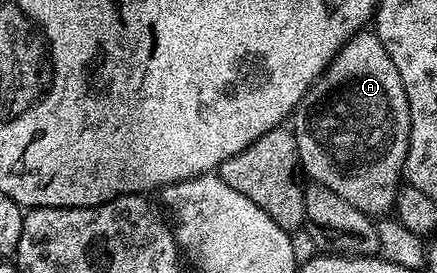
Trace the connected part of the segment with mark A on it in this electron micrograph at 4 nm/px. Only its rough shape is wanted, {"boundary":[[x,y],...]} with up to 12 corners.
{"boundary":[[357,32],[292,113],[298,162],[371,218],[393,209],[410,107]]}

